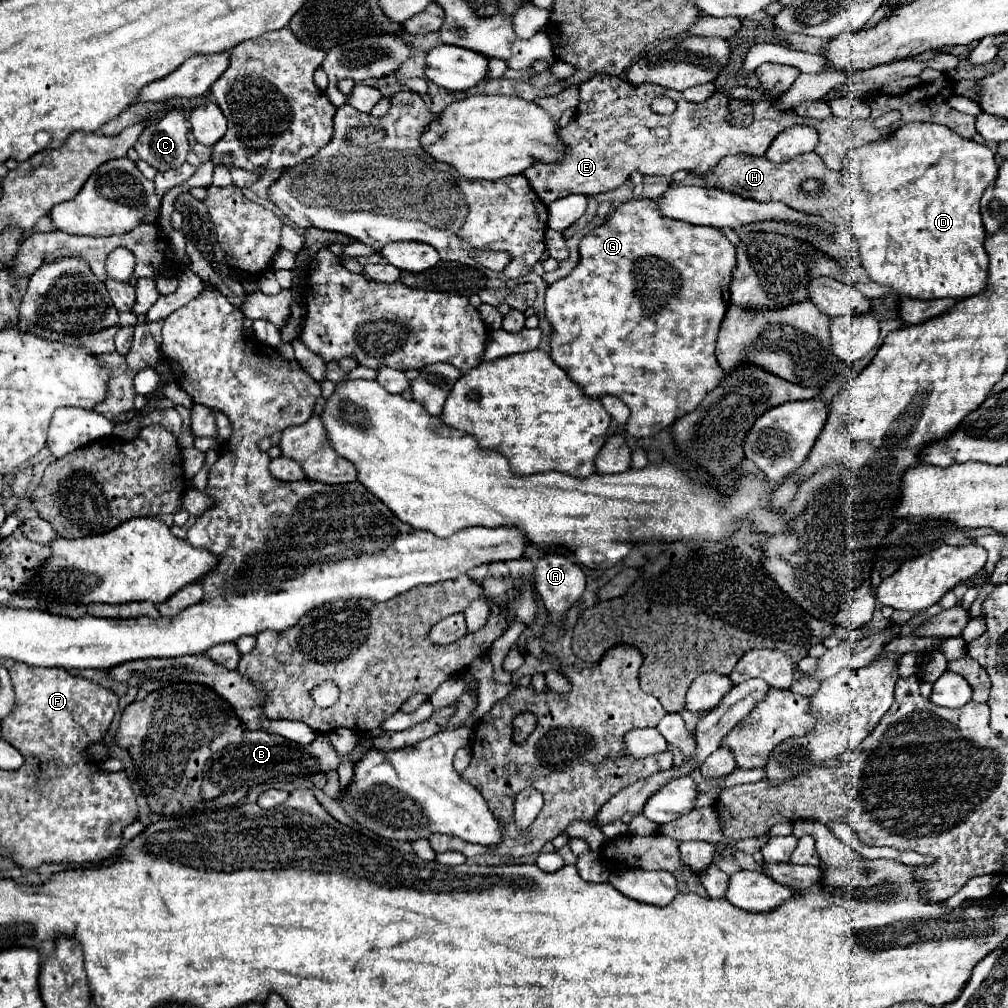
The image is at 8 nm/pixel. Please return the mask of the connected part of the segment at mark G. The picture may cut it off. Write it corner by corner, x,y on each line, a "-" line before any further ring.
631,200
617,206
615,214
609,216
609,220
601,226
597,226
593,232
589,232
581,244
579,244
579,262
571,270
569,276
553,282
547,288
545,294
545,318
551,326
551,358
555,364
559,364
563,370
569,372
569,376
581,386
585,396
601,400
603,396
615,396
623,400
629,410
629,422
627,422
627,436
633,438
649,438
671,426
681,414
687,414
689,410
697,408
699,402
705,398
709,390
713,390
723,380
723,370
715,356
715,340
721,326
721,320
727,312
729,300
729,284
733,278
735,268
735,246
717,230
709,226
695,226
683,220
671,220
657,212
657,204
653,200

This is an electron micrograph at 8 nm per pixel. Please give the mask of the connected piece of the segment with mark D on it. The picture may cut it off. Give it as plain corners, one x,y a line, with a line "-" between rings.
913,122
913,124
905,124
901,128
897,128
895,132
889,134
889,138
885,138
883,142
871,142
863,148
855,148
847,154
845,158
845,168
843,168
843,186
845,186
845,204
843,204
843,214
845,218
849,218
851,222
851,232
855,236
855,240
859,242
859,258
863,268
867,270
869,278
881,286
893,288
901,298
917,298
917,300
935,300
935,298
967,298
967,296
977,296
985,290
985,282
987,282
987,252
983,248
985,242
985,226
981,222
981,212
979,212
979,202
981,202
981,194
989,188
989,184
993,184
997,180
997,164
993,158
993,152
985,146
979,144
975,140
965,140
959,134
955,134
953,130
941,126
941,124
927,124
927,122

